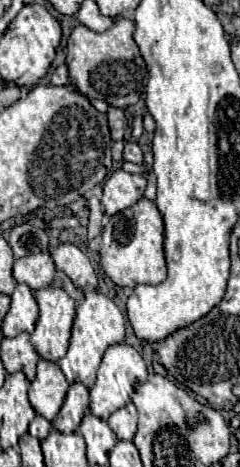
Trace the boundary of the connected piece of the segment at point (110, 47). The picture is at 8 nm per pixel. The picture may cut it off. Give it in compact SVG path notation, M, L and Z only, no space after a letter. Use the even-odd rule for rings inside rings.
M125 17L115 19L115 25L105 33L93 33L83 25L77 25L73 29L67 43L67 67L71 85L77 93L87 97L89 101L103 99L109 105L117 105L119 109L135 105L141 99L149 73L133 41L133 31L133 21Z

